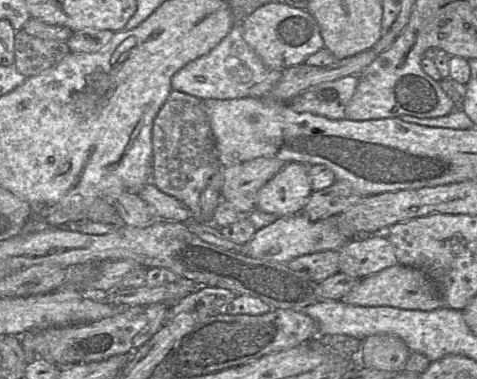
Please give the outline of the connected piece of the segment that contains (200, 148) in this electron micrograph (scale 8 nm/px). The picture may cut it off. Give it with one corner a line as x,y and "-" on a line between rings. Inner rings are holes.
172,90
154,119
152,145
153,162
150,183
162,193
174,197
185,205
192,215
192,220
199,220
201,193
209,186
212,176
222,172
203,101

